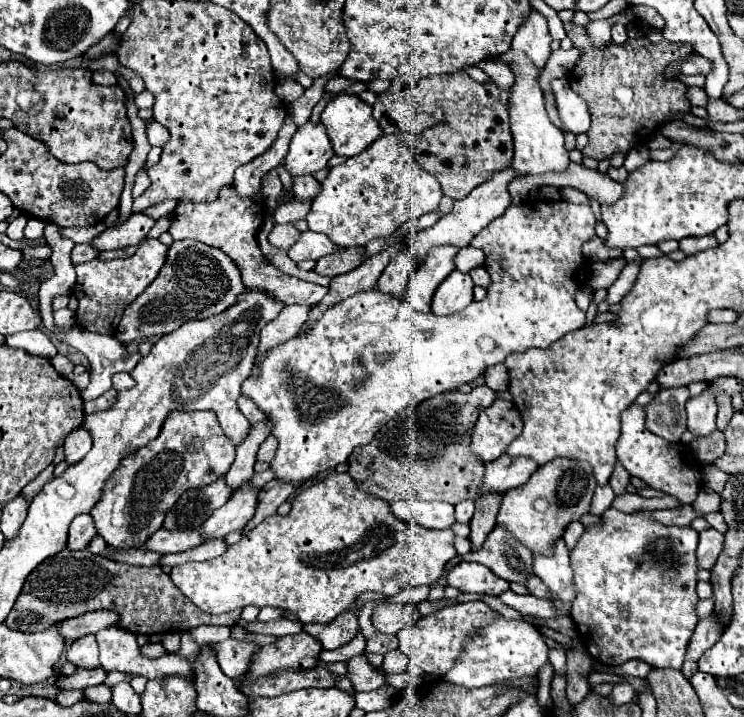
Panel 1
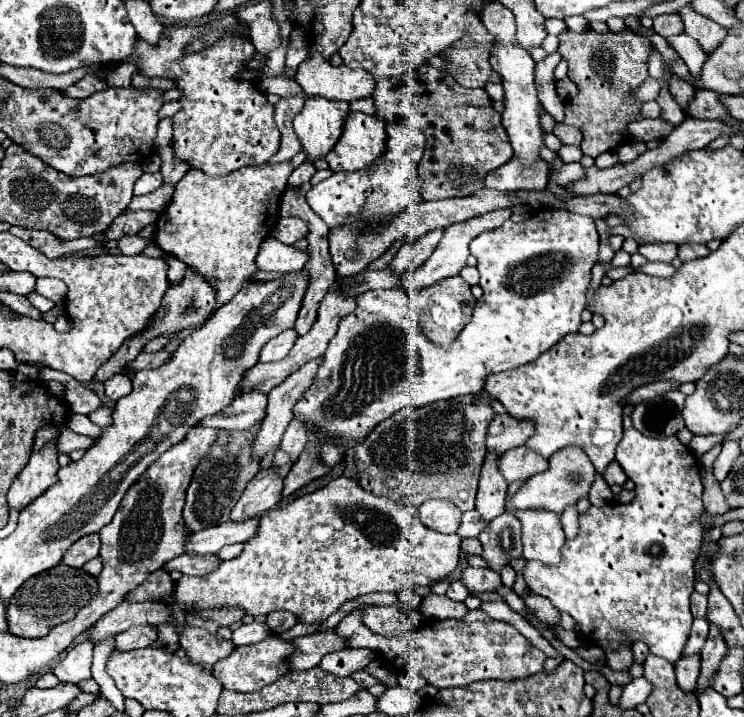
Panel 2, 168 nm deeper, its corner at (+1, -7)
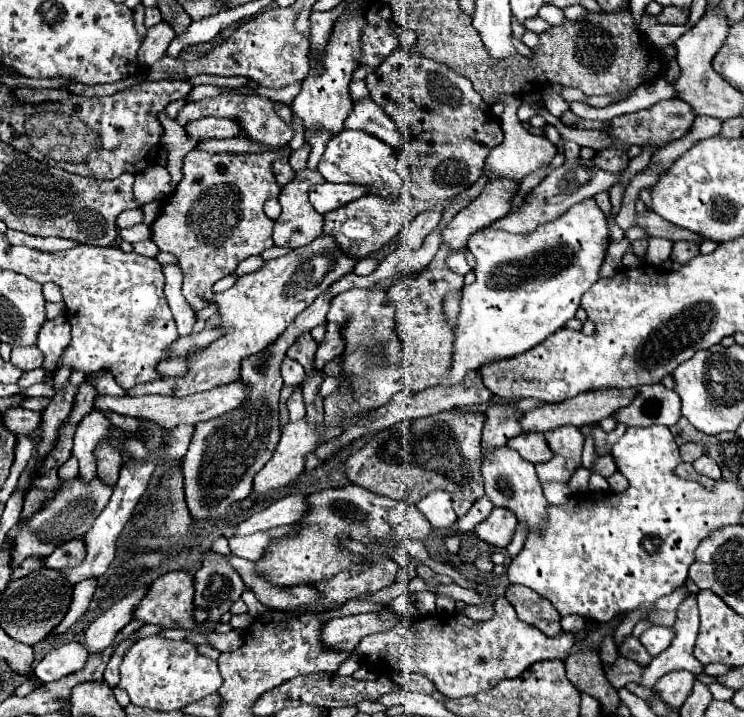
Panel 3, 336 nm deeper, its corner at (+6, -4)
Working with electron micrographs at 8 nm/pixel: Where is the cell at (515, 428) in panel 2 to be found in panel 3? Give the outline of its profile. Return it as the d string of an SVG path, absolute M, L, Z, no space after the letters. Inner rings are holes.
M629 387L629 389L599 389L599 391L581 393L581 395L573 397L573 399L567 399L567 401L561 401L561 403L555 403L555 405L543 405L543 407L537 407L537 409L525 413L519 419L521 431L523 433L529 433L529 431L547 433L549 429L557 429L557 427L563 427L563 425L581 427L581 425L597 423L597 421L605 419L607 415L615 413L617 409L627 407L635 397L637 397L637 389L635 387Z

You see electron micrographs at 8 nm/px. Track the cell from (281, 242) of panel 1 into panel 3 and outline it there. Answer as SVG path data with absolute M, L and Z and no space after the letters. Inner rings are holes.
M297 171L295 179L291 183L285 185L285 189L279 195L279 203L283 207L281 215L275 219L275 227L273 227L273 241L277 247L303 247L309 245L311 241L315 241L321 235L321 227L323 227L323 215L315 213L315 209L311 209L311 203L307 201L307 189L315 183L323 183L323 175L317 171Z

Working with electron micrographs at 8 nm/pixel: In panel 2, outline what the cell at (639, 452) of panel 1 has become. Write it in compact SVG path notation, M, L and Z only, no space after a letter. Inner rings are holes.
M628 428L624 430L624 438L620 440L618 448L616 448L616 460L622 467L627 477L635 484L635 496L632 502L628 504L606 504L602 508L590 506L584 514L580 514L580 530L576 534L576 538L566 540L566 544L562 546L562 560L558 566L546 566L540 560L528 560L524 566L524 580L526 586L540 594L546 596L560 612L568 612L578 624L580 624L580 632L584 636L588 636L590 640L594 640L596 644L600 644L604 650L616 650L620 646L622 638L630 638L630 640L644 640L650 648L652 654L666 658L668 662L676 662L682 656L684 644L688 640L688 632L692 626L692 612L690 612L690 594L694 592L694 562L698 558L698 550L702 544L702 526L700 526L700 516L704 512L702 506L702 482L700 482L700 474L698 474L698 466L694 460L694 454L688 446L680 444L680 440L676 436L660 436L660 438L648 438L644 434L640 434L636 428Z

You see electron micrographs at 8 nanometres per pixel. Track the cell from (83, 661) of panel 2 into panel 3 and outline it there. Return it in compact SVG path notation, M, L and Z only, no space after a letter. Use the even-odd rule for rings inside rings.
M65 643L51 653L47 653L35 667L35 675L43 681L57 681L61 677L67 677L87 663L87 649L83 643Z

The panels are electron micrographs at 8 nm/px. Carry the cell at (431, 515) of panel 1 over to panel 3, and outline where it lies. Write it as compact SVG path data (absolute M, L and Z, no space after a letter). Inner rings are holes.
M433 491L429 493L427 497L423 497L419 503L417 503L419 511L427 517L427 521L435 527L435 529L449 529L457 515L451 507L451 495L445 493L445 491Z

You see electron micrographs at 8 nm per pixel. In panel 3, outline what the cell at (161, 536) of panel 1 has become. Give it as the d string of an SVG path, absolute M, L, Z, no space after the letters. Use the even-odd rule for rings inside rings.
M295 493L295 495L273 501L269 507L241 521L241 525L235 527L235 535L243 537L243 535L251 535L257 531L267 531L267 529L275 529L275 527L291 525L293 521L299 521L307 509L303 499L305 499L303 493Z

